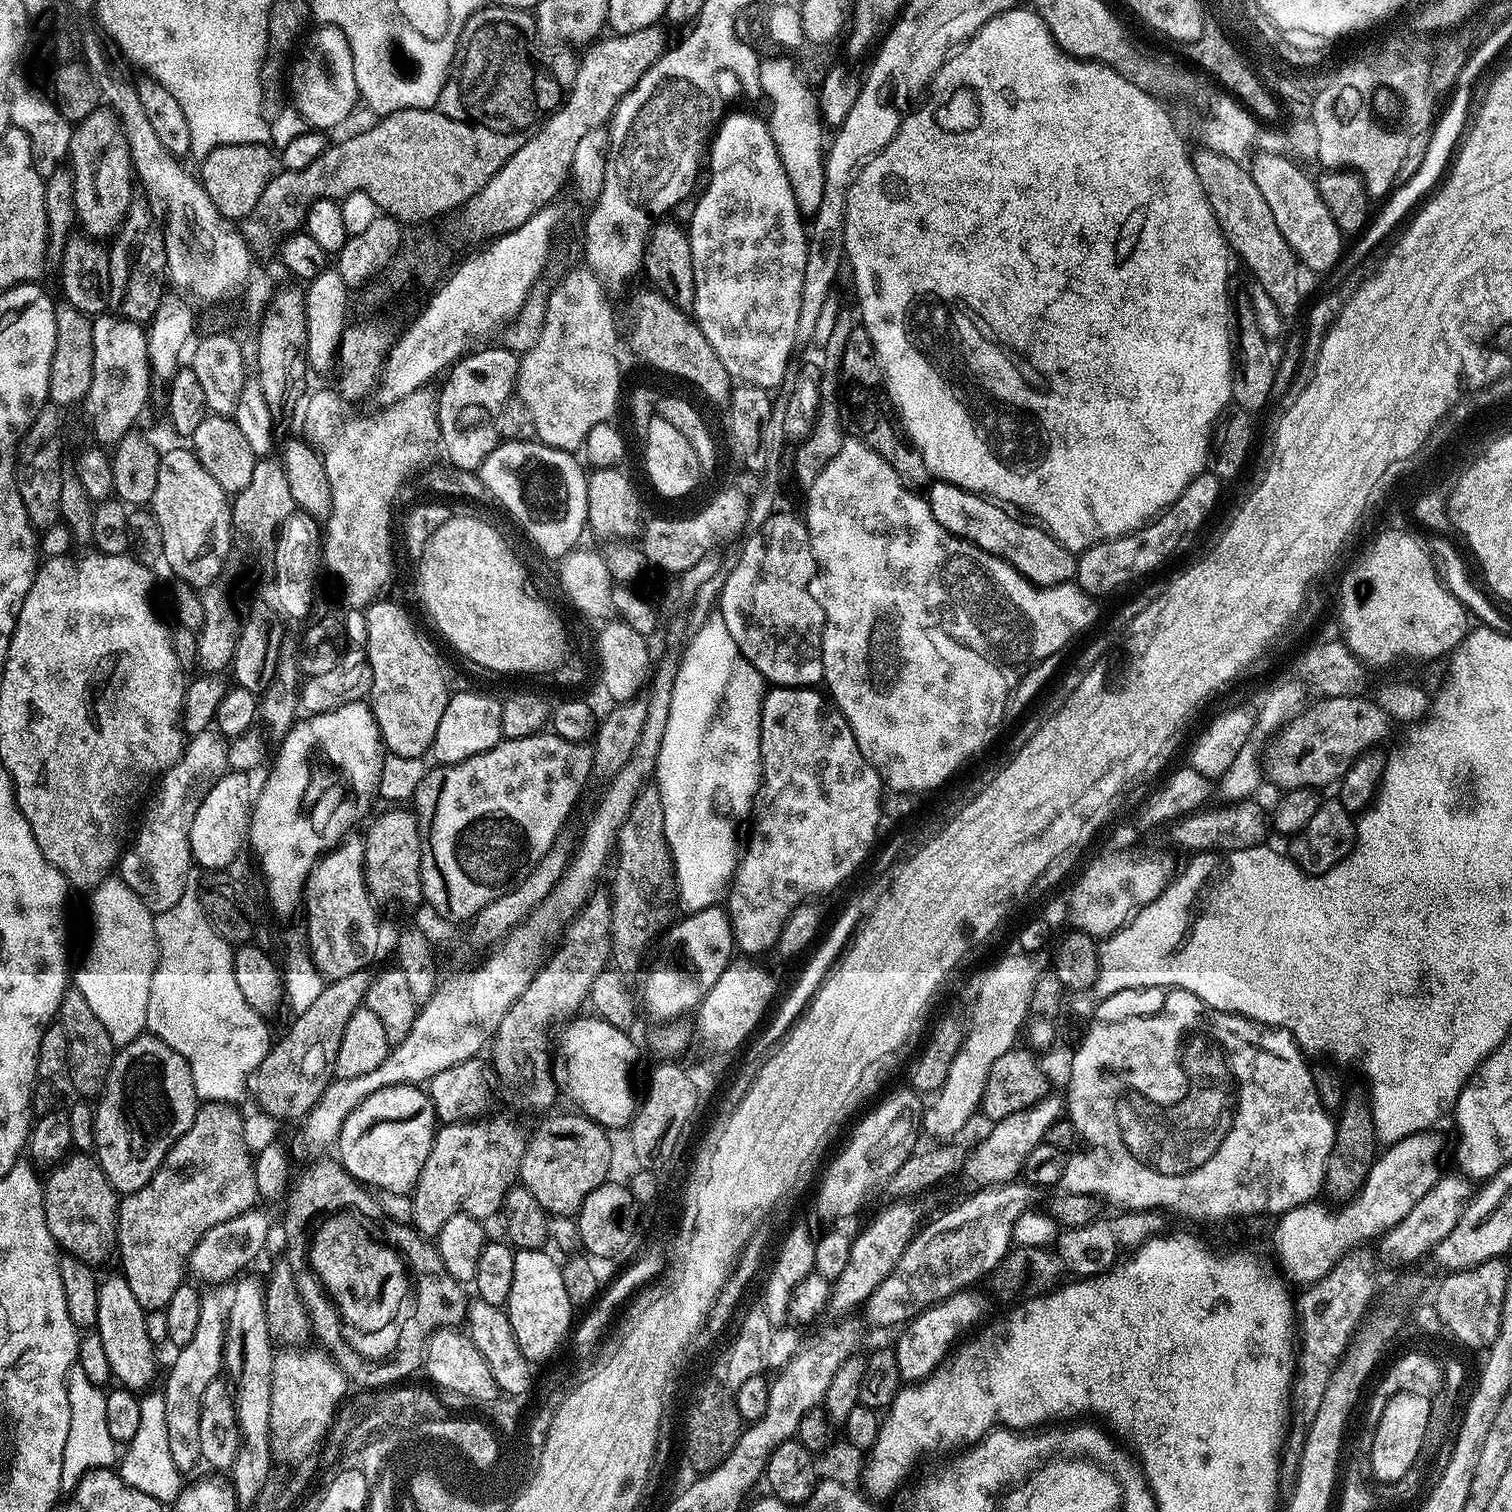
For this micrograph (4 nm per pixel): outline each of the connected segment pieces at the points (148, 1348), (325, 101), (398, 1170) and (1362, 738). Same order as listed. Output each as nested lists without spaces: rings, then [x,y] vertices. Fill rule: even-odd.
[[[122,1274],[108,1276],[99,1281],[98,1318],[95,1331],[102,1338],[106,1358],[110,1361],[113,1377],[129,1390],[142,1390],[156,1376],[156,1352],[150,1334],[146,1334],[146,1313],[138,1306],[138,1298],[130,1290]]]
[[[320,26],[317,27],[317,32],[305,42],[300,48],[300,53],[296,56],[296,61],[291,61],[290,72],[292,68],[292,100],[291,103],[294,105],[299,117],[304,121],[305,125],[312,130],[329,130],[328,128],[336,128],[352,111],[355,110],[356,104],[358,108],[358,93],[356,91],[356,79],[354,78],[354,58],[352,57],[352,51],[350,50],[350,42],[346,38],[346,34],[342,34],[342,30],[333,28],[331,26]]]
[[[402,1084],[378,1090],[346,1118],[338,1143],[339,1163],[361,1185],[407,1196],[422,1174],[437,1127],[436,1111],[423,1087]]]
[[[1367,695],[1358,696],[1330,696],[1321,699],[1317,708],[1307,707],[1301,715],[1292,720],[1281,733],[1276,753],[1272,761],[1267,761],[1266,776],[1280,787],[1280,790],[1289,788],[1310,788],[1321,790],[1327,784],[1335,785],[1344,779],[1355,760],[1371,753],[1375,744],[1380,744],[1388,736],[1390,717],[1383,711],[1375,699],[1367,700]]]

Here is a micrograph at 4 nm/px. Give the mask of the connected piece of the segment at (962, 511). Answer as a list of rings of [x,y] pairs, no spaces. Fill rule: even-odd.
[[[936,482],[927,489],[926,499],[934,518],[947,532],[977,544],[991,556],[1006,561],[1019,570],[1037,588],[1053,588],[1059,584],[1075,581],[1077,553],[1055,540],[1051,532],[1035,523],[1023,524],[1011,516],[1007,507],[985,498],[983,495],[967,492],[953,484]],[[1008,511],[1008,512],[1007,512]],[[1036,527],[1036,528],[1035,528]]]

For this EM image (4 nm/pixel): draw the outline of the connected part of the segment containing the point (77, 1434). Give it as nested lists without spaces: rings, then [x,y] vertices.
[[[72,1372],[68,1376],[67,1397],[70,1398],[71,1422],[66,1436],[66,1450],[63,1451],[60,1487],[63,1491],[70,1492],[77,1487],[86,1473],[96,1468],[111,1467],[117,1461],[118,1448],[107,1429],[105,1391],[90,1382],[85,1375]]]

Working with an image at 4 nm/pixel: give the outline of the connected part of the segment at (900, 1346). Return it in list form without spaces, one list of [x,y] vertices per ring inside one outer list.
[[[975,1287],[963,1288],[940,1303],[920,1311],[903,1325],[904,1333],[897,1338],[896,1344],[894,1343],[901,1381],[921,1382],[927,1379],[953,1351],[954,1345],[961,1339],[959,1336],[963,1332],[971,1333],[985,1319],[983,1316],[988,1312],[988,1300],[982,1293],[976,1291]]]

